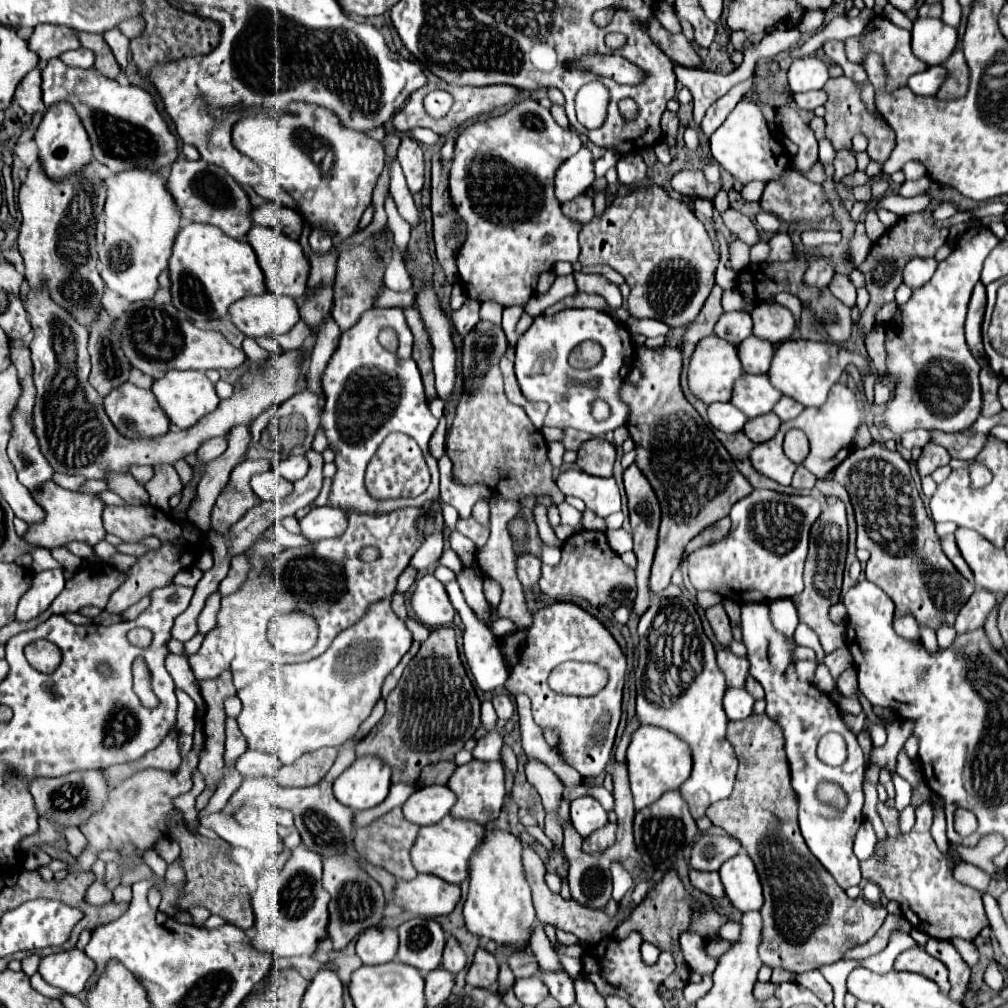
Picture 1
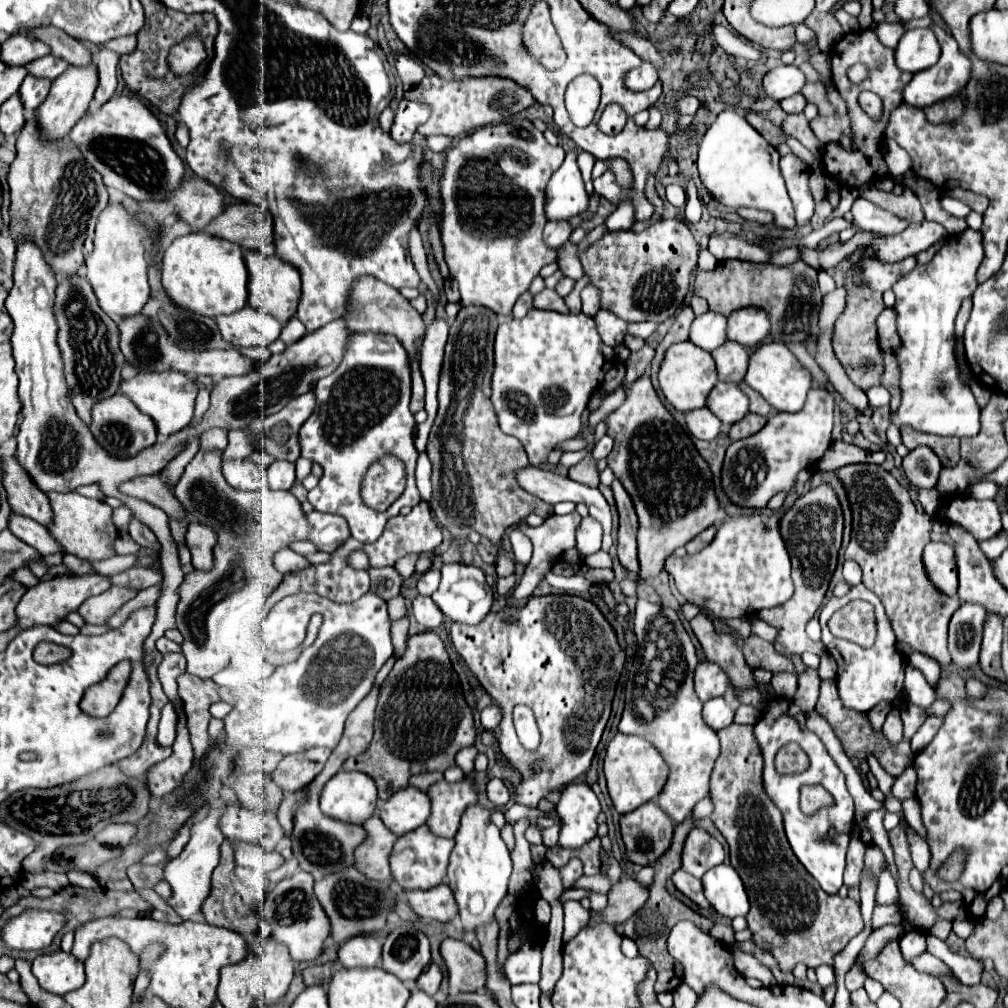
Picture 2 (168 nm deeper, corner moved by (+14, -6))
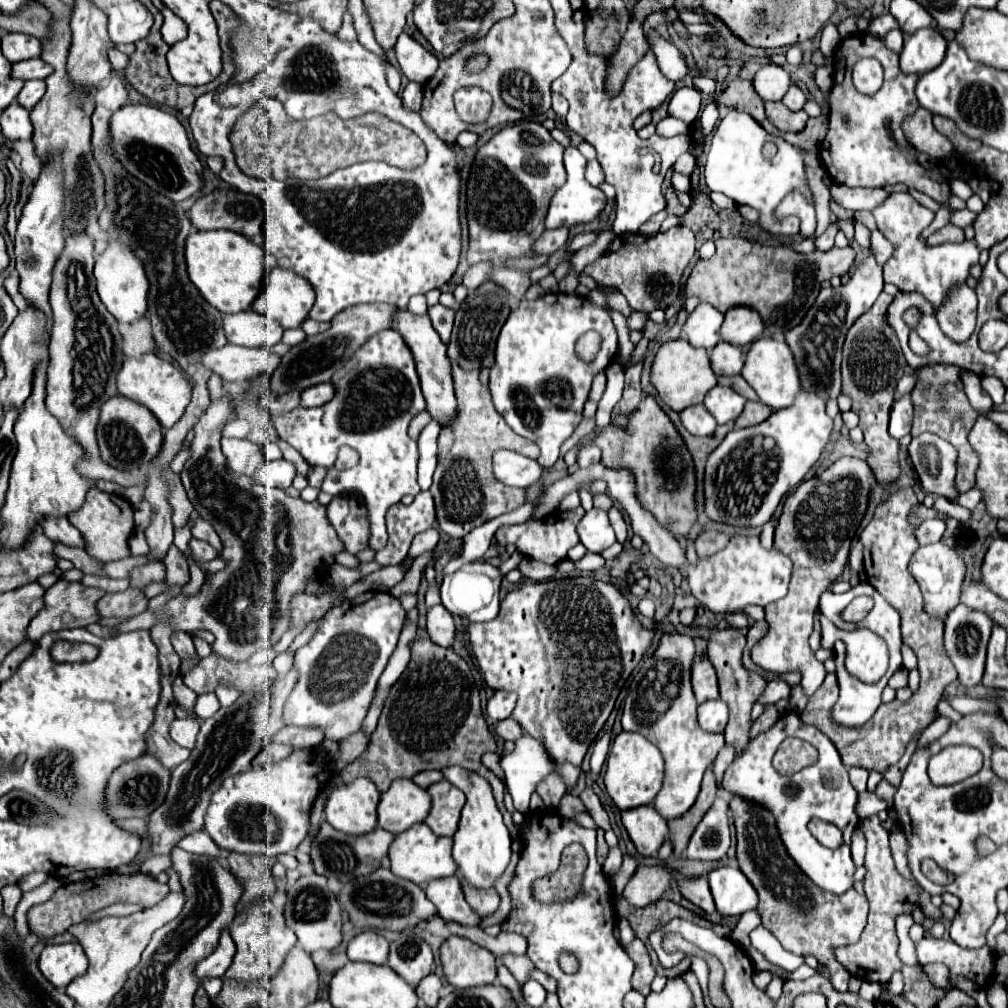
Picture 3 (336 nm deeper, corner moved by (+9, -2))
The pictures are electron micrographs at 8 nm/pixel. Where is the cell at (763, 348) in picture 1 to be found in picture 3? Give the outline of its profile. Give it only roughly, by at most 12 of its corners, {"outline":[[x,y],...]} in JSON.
{"outline":[[720,342],[710,354],[718,376],[742,372],[744,354],[738,346]]}

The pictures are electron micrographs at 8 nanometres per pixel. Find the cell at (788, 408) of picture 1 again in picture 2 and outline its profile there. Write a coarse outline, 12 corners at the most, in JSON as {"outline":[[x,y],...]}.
{"outline":[[745,382],[739,388],[749,396],[749,408],[761,416],[777,414],[753,388]]}

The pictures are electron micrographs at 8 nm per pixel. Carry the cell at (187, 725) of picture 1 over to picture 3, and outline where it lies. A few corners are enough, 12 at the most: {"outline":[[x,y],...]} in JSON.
{"outline":[[176,718],[170,738],[194,748],[200,724],[192,718]]}

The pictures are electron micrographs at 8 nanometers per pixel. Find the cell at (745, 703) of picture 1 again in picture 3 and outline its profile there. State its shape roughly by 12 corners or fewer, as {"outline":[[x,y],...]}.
{"outline":[[710,700],[698,706],[698,724],[724,732],[728,704]]}

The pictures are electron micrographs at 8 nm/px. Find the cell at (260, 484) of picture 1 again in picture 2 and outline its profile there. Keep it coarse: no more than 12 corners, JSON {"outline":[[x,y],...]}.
{"outline":[[249,458],[225,460],[223,476],[237,490],[265,488]]}

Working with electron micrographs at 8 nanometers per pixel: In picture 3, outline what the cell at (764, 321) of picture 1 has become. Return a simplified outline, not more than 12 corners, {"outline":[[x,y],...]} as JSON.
{"outline":[[754,308],[724,314],[722,340],[736,346],[758,340],[764,324]]}

